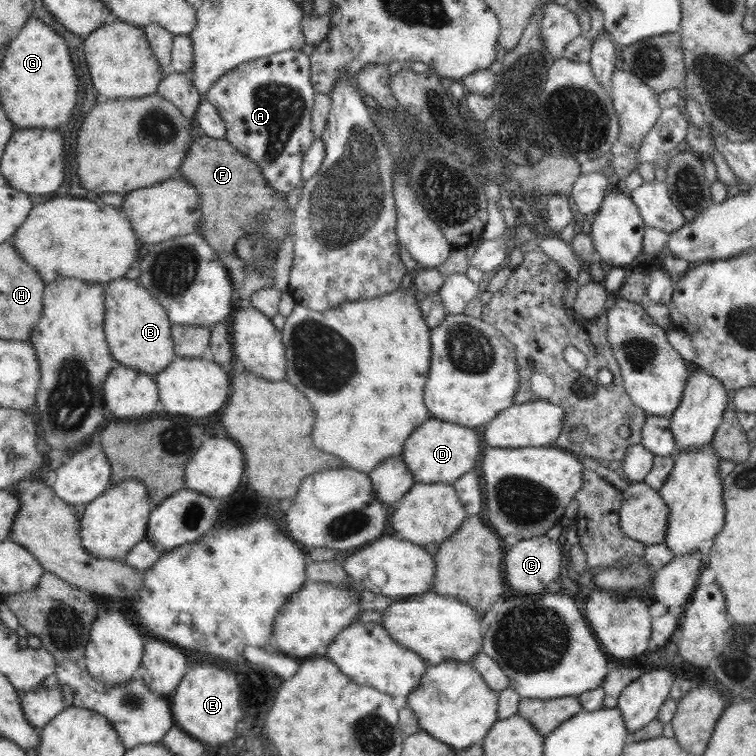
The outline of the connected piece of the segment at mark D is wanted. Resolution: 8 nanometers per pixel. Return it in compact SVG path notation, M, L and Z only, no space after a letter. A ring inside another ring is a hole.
M430 418L415 428L404 441L400 456L406 463L415 483L453 485L458 478L474 469L480 458L480 452L482 452L482 440L472 428Z

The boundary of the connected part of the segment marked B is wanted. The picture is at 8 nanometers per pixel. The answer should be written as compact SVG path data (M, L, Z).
M115 278L104 287L104 329L111 355L119 364L155 376L176 357L166 309L141 286L139 279Z

